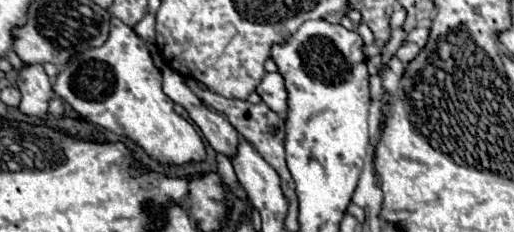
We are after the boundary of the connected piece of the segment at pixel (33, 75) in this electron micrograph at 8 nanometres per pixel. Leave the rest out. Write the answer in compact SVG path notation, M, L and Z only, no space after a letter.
M23 65L17 73L17 87L23 95L19 111L35 117L47 115L47 103L55 95L41 65Z

